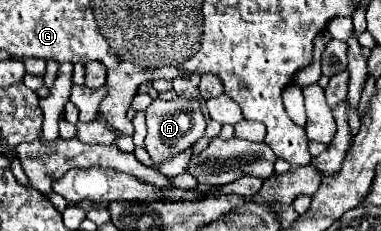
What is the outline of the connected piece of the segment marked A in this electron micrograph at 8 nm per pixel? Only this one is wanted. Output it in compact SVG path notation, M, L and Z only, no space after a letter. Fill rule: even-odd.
M178 97L174 101L154 99L146 109L146 125L148 125L148 135L144 147L154 159L154 163L162 163L174 153L180 153L190 145L194 145L204 135L206 119L202 113L202 103L198 99L186 99L186 97Z

